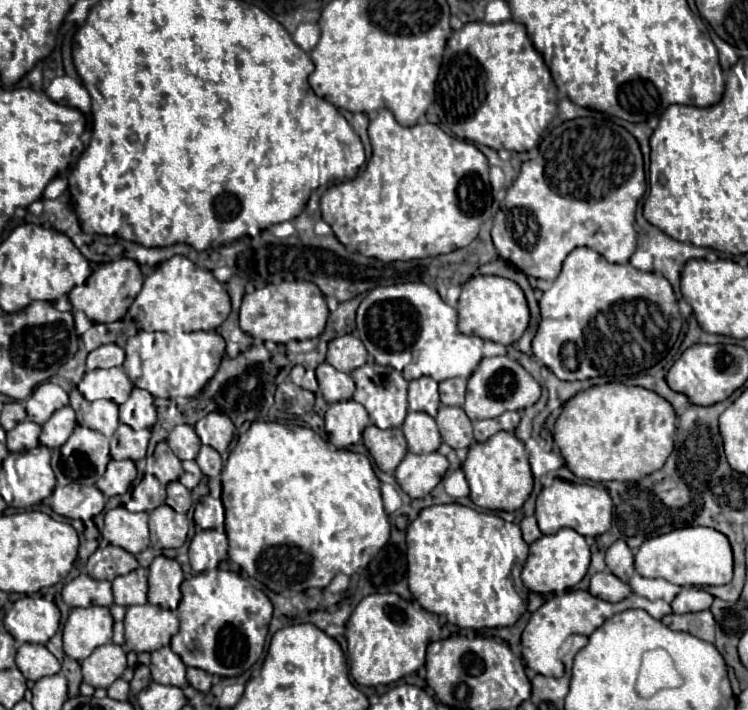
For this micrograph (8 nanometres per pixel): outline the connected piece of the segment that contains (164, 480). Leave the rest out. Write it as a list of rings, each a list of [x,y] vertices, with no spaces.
[[[160,442],[154,453],[146,458],[146,473],[154,475],[162,484],[167,485],[180,478],[182,462],[170,450],[166,442]]]

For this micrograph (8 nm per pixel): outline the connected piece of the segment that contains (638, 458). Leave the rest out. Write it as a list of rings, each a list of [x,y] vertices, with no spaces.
[[[602,384],[574,394],[554,426],[554,444],[578,478],[604,482],[640,482],[660,470],[674,448],[676,414],[668,400],[640,386]]]

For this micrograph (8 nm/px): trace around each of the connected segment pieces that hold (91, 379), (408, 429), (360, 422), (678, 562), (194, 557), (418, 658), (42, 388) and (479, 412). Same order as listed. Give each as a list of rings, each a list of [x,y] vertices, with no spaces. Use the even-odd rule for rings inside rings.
[[[108,368],[108,370],[90,370],[78,384],[80,394],[86,400],[112,400],[116,404],[126,402],[128,394],[132,392],[134,384],[126,376],[124,368]]]
[[[408,412],[402,432],[408,442],[408,452],[412,454],[428,454],[436,452],[438,446],[442,444],[438,426],[432,416],[420,414],[420,412]]]
[[[354,400],[330,404],[326,416],[326,434],[336,448],[348,448],[362,440],[362,432],[368,426],[368,412]]]
[[[712,528],[672,530],[660,538],[650,538],[636,554],[636,570],[646,578],[664,578],[678,586],[720,586],[732,580],[732,548],[728,538]]]
[[[198,530],[190,542],[190,566],[196,572],[216,570],[228,555],[228,538],[224,530]]]
[[[394,592],[370,594],[354,608],[346,624],[346,640],[349,671],[360,686],[392,684],[424,666],[428,644],[441,640],[441,625],[437,616]]]
[[[44,382],[24,402],[24,408],[28,412],[30,422],[44,424],[58,408],[62,408],[66,404],[68,404],[68,394],[58,384]]]
[[[508,356],[482,358],[480,366],[468,378],[468,394],[464,402],[464,412],[470,420],[496,418],[506,410],[524,410],[540,398],[540,384],[526,372],[516,360]]]

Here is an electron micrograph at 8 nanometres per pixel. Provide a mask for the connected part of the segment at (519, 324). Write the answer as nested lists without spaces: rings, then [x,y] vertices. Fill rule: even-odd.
[[[474,276],[462,286],[458,300],[458,318],[462,334],[476,334],[478,338],[500,342],[504,346],[514,344],[528,326],[528,304],[520,286],[500,276]]]

